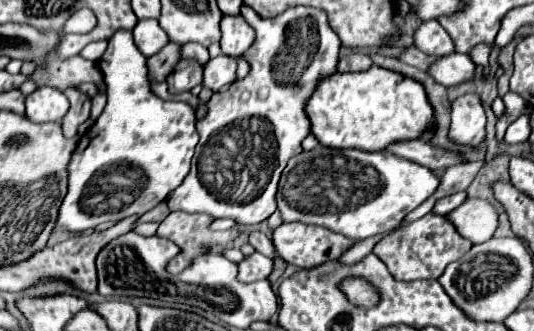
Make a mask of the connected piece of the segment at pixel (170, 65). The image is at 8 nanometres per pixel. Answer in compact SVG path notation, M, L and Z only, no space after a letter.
M170 42L166 44L158 54L150 56L146 60L148 66L148 80L150 82L164 82L166 76L174 70L174 64L180 60L178 56L178 44Z

